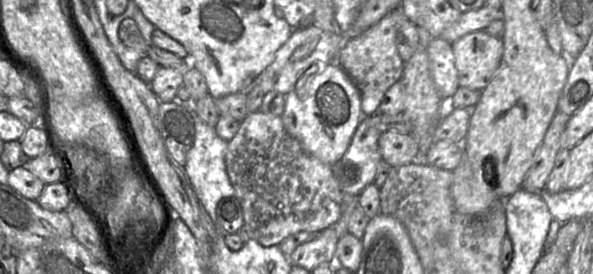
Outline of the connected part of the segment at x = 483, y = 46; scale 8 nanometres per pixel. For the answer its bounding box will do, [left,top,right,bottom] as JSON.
[452,30,504,92]

